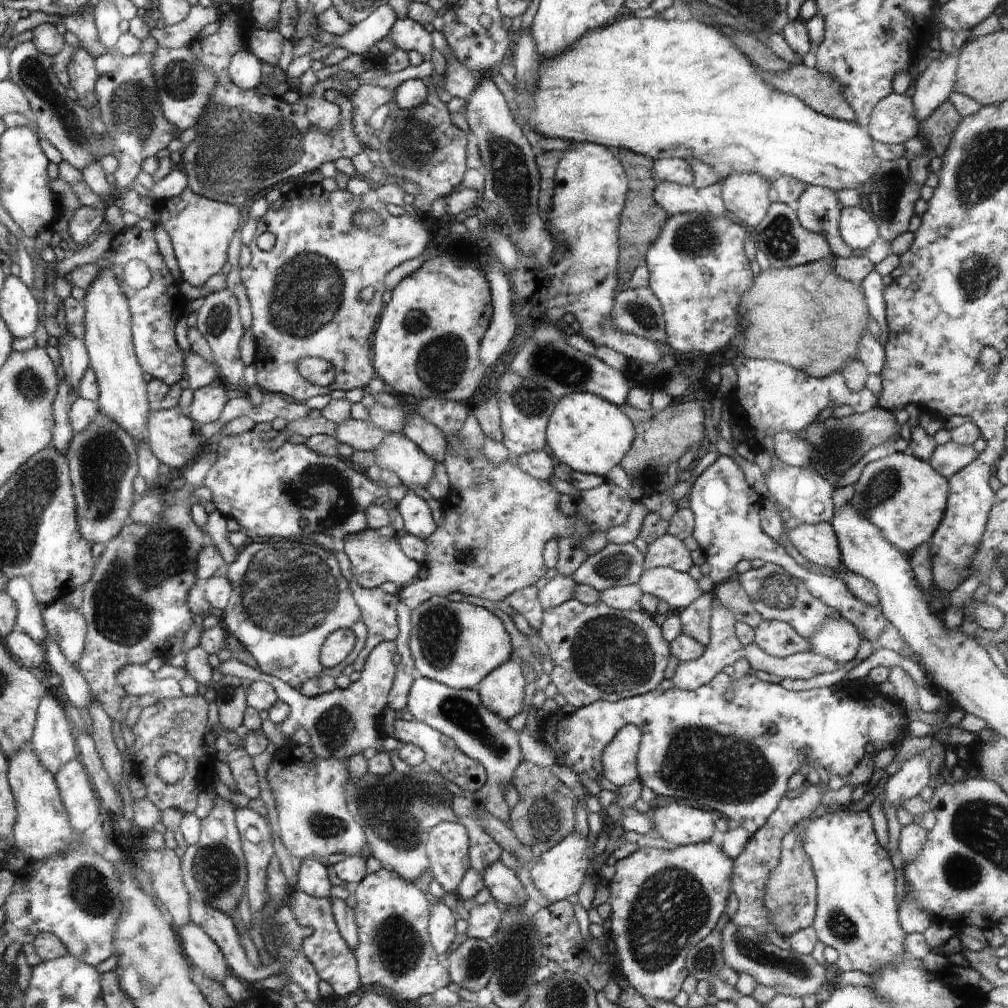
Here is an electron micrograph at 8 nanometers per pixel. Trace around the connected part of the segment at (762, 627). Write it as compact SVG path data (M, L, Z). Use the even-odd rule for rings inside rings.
M762 619L755 628L756 644L768 654L780 658L790 657L794 653L808 652L811 642L804 639L791 623L776 619Z

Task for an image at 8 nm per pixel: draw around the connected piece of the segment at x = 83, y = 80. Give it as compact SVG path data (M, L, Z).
M78 47L78 54L72 60L72 87L77 91L79 100L86 100L96 90L100 74L96 70L96 58L90 51Z

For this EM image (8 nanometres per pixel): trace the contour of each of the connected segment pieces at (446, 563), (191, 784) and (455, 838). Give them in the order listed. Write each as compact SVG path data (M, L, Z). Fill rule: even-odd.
M446 449L444 464L449 478L449 493L442 501L444 520L440 527L426 538L426 558L420 563L426 566L428 576L424 580L415 579L410 585L399 588L397 598L408 608L414 610L420 604L430 600L432 596L446 597L451 592L460 592L464 596L476 596L489 602L503 600L515 593L516 590L526 589L536 585L542 578L544 562L542 562L542 548L544 542L558 539L558 536L574 534L576 530L586 530L588 538L585 541L587 552L596 554L606 548L608 537L600 530L588 530L586 524L575 516L568 517L558 510L558 492L550 486L549 481L532 478L518 463L516 456L509 456L506 462L494 464L481 452L459 454Z
M182 695L178 700L164 700L143 709L138 722L133 728L136 736L134 745L136 753L136 774L144 781L148 797L160 810L175 808L184 815L196 813L200 794L210 783L214 783L217 765L220 760L217 755L208 754L206 750L206 730L210 716L210 701L206 695ZM166 754L180 754L188 763L188 776L178 784L164 783L158 772L158 764Z
M440 821L426 834L425 850L433 879L446 893L455 893L464 873L471 866L466 827L452 821Z

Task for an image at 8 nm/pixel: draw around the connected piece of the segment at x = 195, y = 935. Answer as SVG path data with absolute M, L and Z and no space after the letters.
M190 920L186 928L180 929L180 934L194 968L202 969L207 976L218 978L223 983L231 974L231 966L224 951L216 944L216 939L194 920Z

